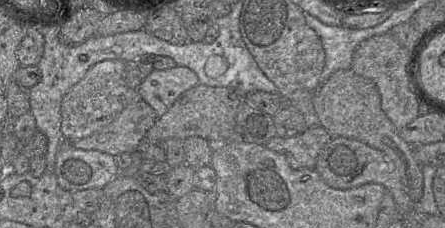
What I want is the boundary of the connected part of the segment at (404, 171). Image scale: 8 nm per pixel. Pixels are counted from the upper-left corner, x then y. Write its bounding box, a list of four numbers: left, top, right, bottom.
[312,69,423,203]

